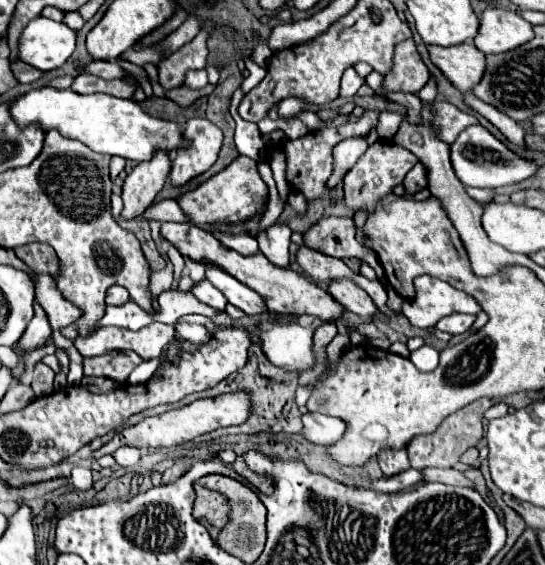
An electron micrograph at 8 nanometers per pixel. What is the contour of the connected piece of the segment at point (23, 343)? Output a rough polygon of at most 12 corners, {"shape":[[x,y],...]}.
{"shape":[[34,304],[34,318],[16,348],[29,352],[52,336],[46,312]]}

